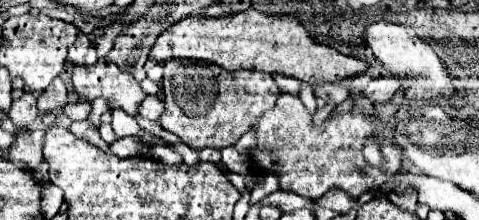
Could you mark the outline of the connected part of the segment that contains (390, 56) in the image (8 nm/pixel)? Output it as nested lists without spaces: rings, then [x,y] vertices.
[[[377,21],[365,29],[363,39],[365,39],[365,45],[373,51],[373,55],[385,65],[385,69],[391,69],[391,73],[395,73],[395,75],[407,77],[407,81],[409,81],[407,83],[409,89],[405,91],[407,99],[421,99],[421,97],[435,99],[439,95],[443,95],[443,97],[453,95],[453,89],[451,89],[453,79],[447,75],[443,65],[439,65],[439,57],[431,49],[431,45],[415,35],[415,29]]]

